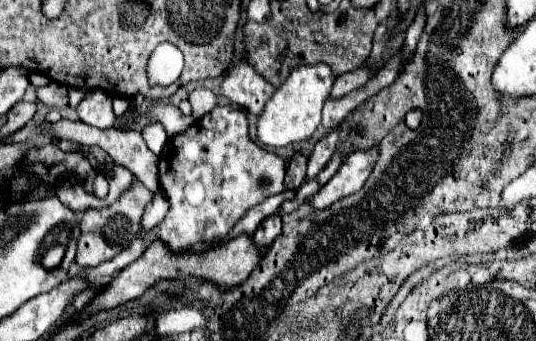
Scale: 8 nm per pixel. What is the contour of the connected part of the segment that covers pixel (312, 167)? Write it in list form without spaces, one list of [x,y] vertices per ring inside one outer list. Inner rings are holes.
[[[331,131],[327,137],[323,137],[321,141],[315,143],[315,149],[313,149],[313,153],[309,157],[309,165],[307,165],[307,179],[313,179],[327,165],[327,161],[333,157],[333,153],[337,149],[337,139],[339,139],[339,133]]]

